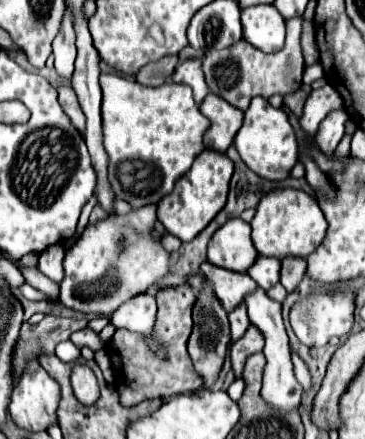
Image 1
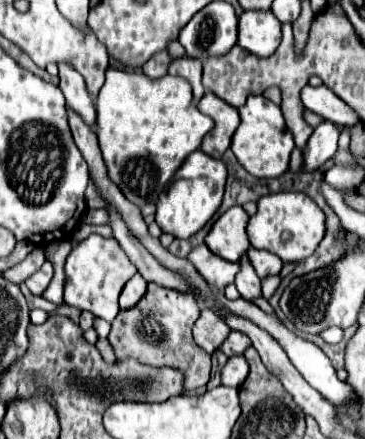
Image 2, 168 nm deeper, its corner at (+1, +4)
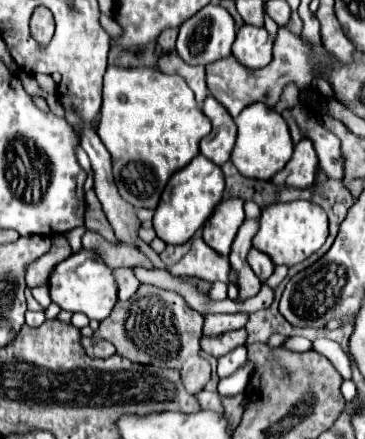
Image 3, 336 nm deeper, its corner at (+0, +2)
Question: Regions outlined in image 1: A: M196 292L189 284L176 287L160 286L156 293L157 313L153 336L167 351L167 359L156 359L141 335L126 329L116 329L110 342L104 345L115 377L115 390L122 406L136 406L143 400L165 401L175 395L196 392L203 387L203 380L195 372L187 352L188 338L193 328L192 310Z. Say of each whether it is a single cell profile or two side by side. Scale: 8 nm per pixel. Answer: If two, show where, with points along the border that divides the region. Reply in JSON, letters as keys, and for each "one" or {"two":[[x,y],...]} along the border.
{"A":"one"}

